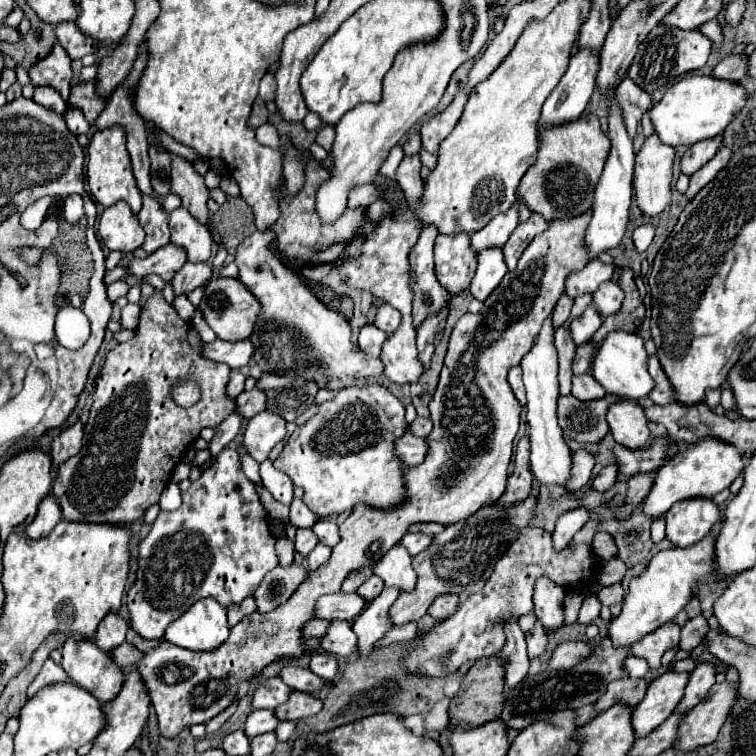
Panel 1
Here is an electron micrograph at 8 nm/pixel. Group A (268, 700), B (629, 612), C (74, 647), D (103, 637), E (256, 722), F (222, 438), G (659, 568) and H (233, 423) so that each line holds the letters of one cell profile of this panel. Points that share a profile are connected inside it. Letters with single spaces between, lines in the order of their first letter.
A
B G
C
D
E
F H

